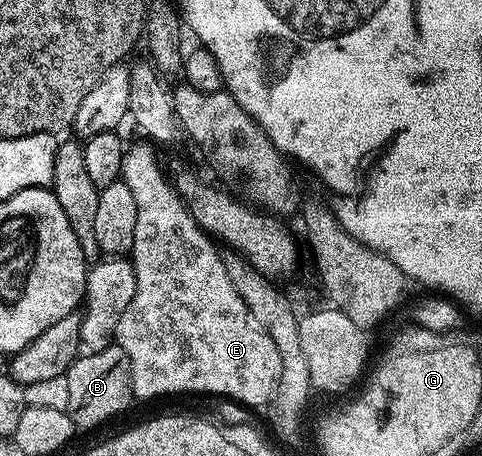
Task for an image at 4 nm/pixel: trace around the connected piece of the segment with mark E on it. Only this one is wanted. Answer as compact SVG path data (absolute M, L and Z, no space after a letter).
M146 141L139 142L136 146L128 145L123 152L123 172L121 180L133 192L133 201L137 203L137 229L133 232L133 248L129 255L129 261L135 273L135 291L133 300L129 300L129 308L121 312L121 320L117 324L115 342L129 356L131 365L131 392L136 399L139 398L159 398L162 394L224 394L227 398L236 398L239 402L244 402L247 406L266 407L271 399L275 397L275 389L281 376L281 358L277 356L277 348L273 345L273 340L253 320L249 308L245 308L245 300L237 296L237 288L233 288L233 283L229 281L229 275L225 272L223 255L217 249L216 243L212 241L206 230L193 220L193 216L187 211L187 206L183 202L183 197L176 192L174 185L163 175L163 166L159 163L159 158L155 155L156 147Z

